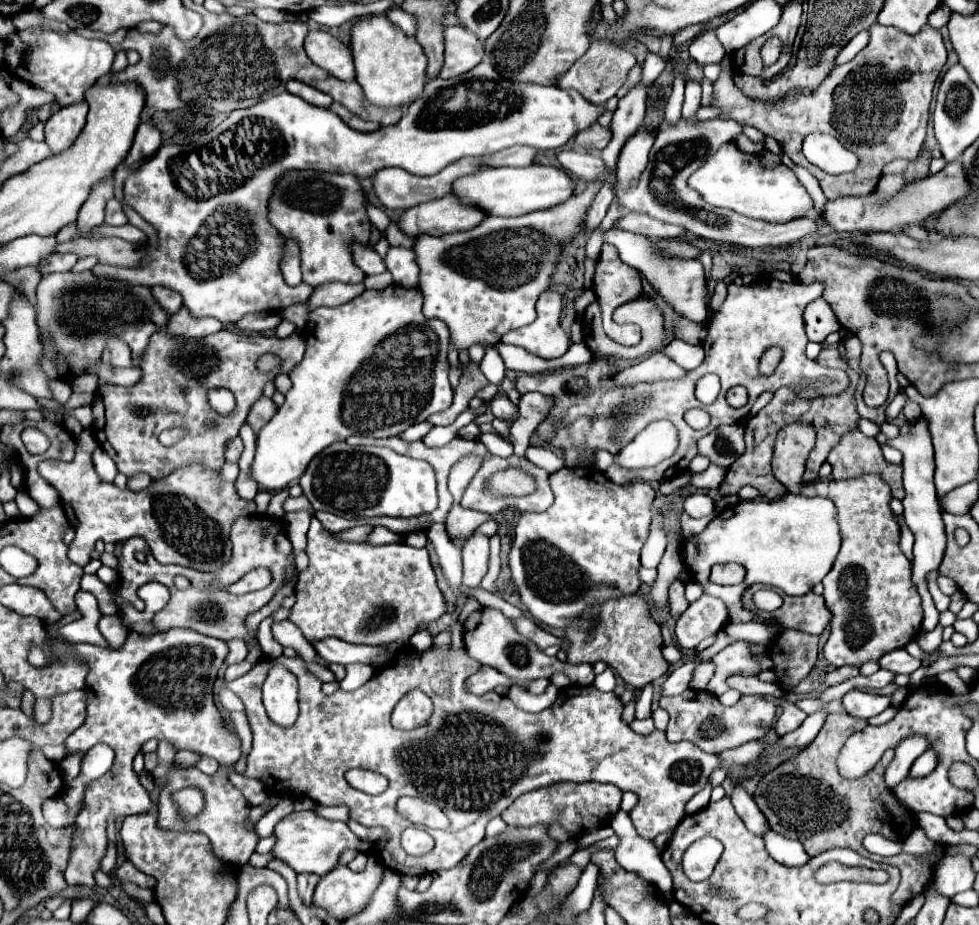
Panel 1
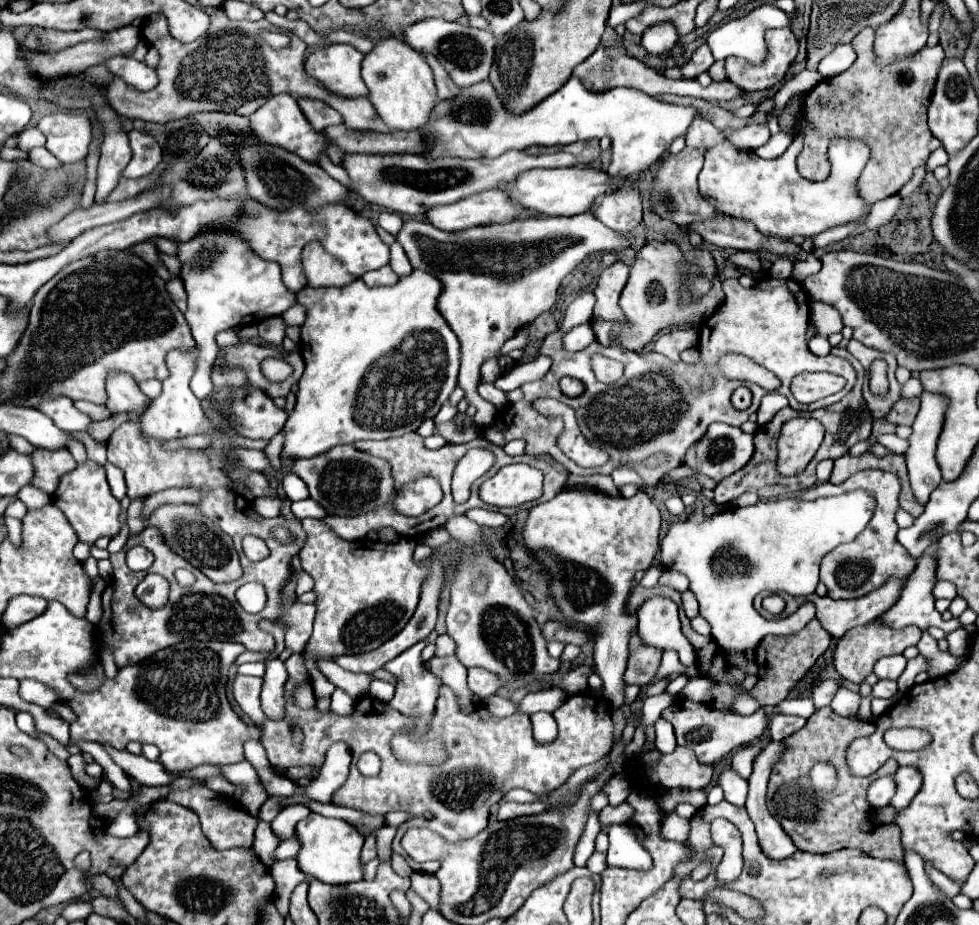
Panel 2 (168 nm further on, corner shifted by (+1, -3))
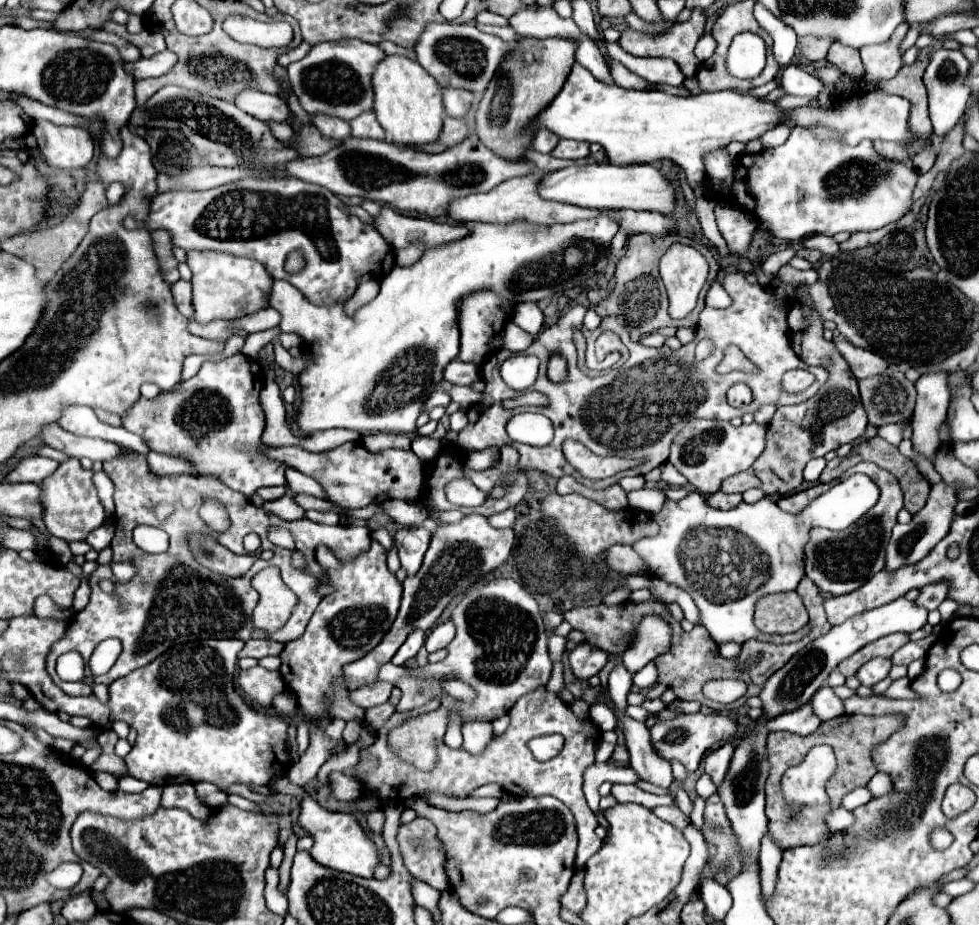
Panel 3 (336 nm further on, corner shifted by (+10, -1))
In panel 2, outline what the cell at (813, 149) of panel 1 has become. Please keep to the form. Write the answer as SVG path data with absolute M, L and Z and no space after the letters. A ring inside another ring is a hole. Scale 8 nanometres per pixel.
M795 134L785 154L773 160L759 158L755 152L739 152L725 140L705 154L705 166L699 174L699 192L725 208L725 214L751 220L761 234L781 238L795 234L817 236L829 228L863 220L869 214L869 204L859 196L857 178L869 160L867 142L849 136L831 140L831 176L823 182L809 182L797 172L795 160L801 150L803 134Z

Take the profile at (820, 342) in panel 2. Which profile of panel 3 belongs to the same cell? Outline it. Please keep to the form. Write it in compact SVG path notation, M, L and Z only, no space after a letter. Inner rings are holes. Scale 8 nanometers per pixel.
M790 310L788 322L790 322L792 332L804 332L804 328L806 328L806 324L804 324L806 320L802 318L802 310Z

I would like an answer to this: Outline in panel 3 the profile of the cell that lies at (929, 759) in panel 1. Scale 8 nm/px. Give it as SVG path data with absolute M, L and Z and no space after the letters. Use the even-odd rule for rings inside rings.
M878 772L870 782L868 782L868 788L874 796L886 796L890 792L894 792L894 780L890 774L886 772Z

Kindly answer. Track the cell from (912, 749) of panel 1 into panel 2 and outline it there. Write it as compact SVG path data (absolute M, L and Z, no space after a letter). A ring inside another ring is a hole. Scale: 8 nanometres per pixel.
M885 776L885 778L879 778L875 780L869 790L867 790L867 802L873 806L873 808L879 808L879 806L887 806L891 802L895 794L895 782L893 782L893 776Z

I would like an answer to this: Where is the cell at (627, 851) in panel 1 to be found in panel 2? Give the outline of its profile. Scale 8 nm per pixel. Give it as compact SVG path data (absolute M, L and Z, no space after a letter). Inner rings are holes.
M627 824L609 826L607 862L609 866L635 868L635 870L649 870L653 864L649 852L639 844L639 840L635 838L635 834Z

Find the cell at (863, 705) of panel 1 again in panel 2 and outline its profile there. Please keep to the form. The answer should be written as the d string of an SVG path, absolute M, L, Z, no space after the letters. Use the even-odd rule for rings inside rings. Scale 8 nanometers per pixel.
M839 688L833 702L831 702L831 710L835 710L839 716L857 716L859 710L859 694L851 692L847 688Z

